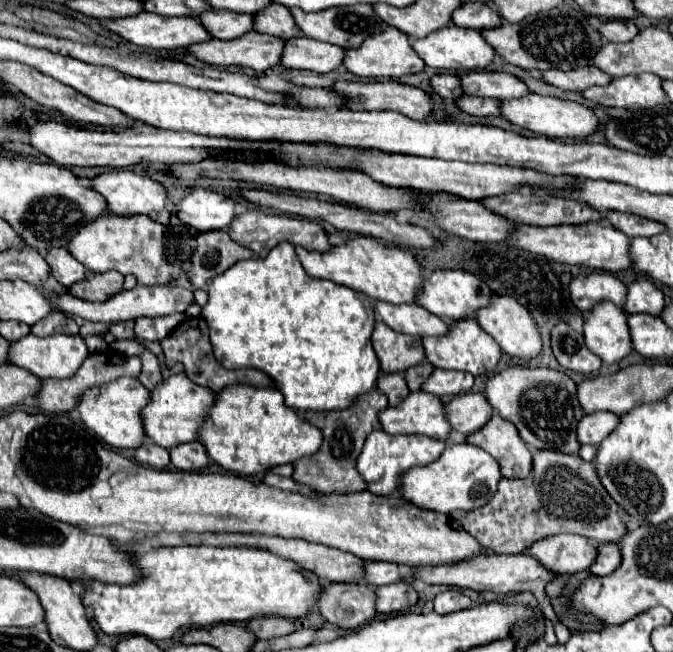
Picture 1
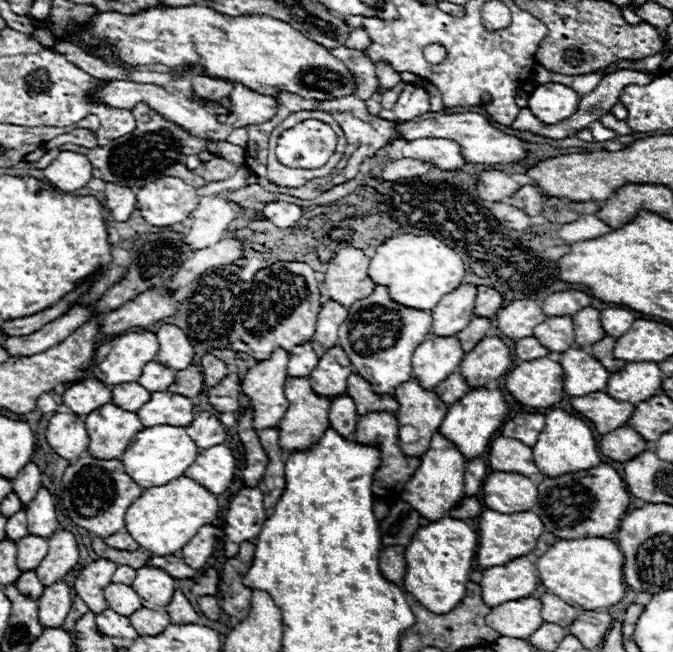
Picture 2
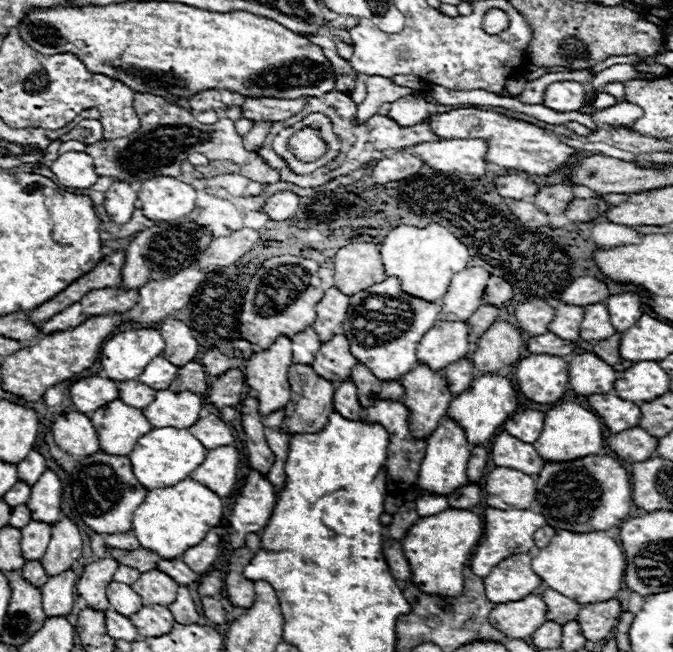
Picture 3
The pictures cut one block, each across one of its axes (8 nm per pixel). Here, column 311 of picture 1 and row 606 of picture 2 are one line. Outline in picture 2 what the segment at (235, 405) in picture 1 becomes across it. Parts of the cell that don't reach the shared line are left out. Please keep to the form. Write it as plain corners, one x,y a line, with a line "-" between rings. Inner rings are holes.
442,518
438,522
420,528
420,532
416,532
412,542
406,546
406,556
404,556
406,574
402,588
430,612
436,614
450,612
464,598
476,548
478,548
476,532
462,520

